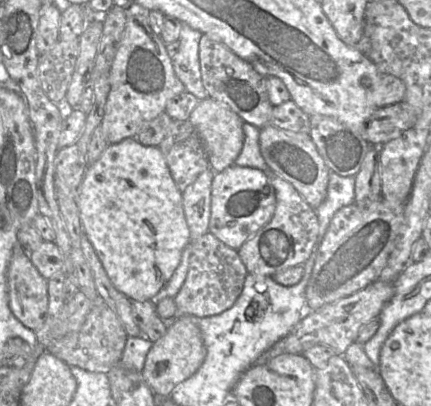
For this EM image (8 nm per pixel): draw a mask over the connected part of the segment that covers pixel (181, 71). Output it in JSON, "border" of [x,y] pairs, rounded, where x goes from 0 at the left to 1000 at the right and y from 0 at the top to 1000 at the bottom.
{"border":[[[425,57],[415,103],[415,128],[399,143],[408,187],[427,207],[432,224],[462,246],[485,239],[469,200],[462,145],[462,108],[471,84]]]}

